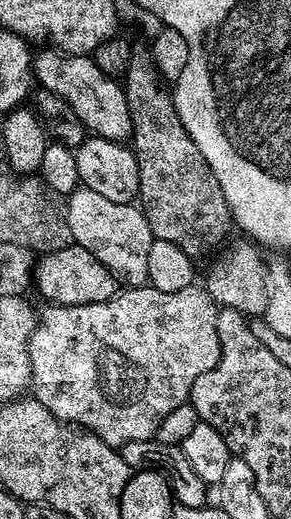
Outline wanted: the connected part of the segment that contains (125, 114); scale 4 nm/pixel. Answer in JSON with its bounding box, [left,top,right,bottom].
[42,50,135,145]

